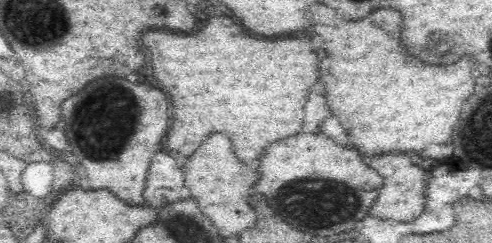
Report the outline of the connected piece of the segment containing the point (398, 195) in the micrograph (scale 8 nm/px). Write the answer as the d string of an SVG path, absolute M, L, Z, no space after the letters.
M383 154L372 157L367 162L383 180L380 193L376 195L373 205L370 205L370 209L368 209L370 217L387 222L413 222L424 209L424 191L426 191L428 172L412 164L411 158L408 159L406 155Z

